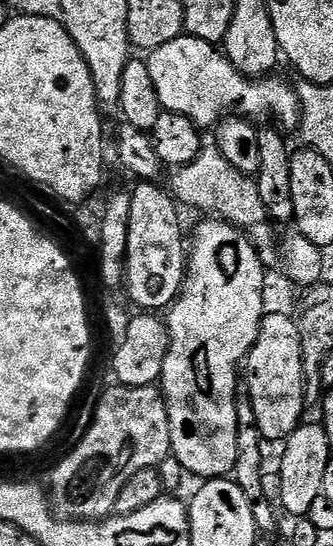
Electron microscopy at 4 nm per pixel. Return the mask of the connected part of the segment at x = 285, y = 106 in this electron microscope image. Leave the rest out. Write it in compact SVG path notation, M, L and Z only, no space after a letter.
M189 35L172 39L172 43L164 43L164 47L155 49L149 54L146 66L148 71L152 71L152 83L156 83L156 95L160 95L163 110L184 115L199 127L213 127L223 115L233 111L247 119L275 117L279 121L277 124L283 130L299 128L302 120L302 104L298 101L298 90L293 84L290 86L288 82L281 81L278 75L257 79L245 77L240 71L236 71L236 67L221 48L209 45L204 39L196 39Z

